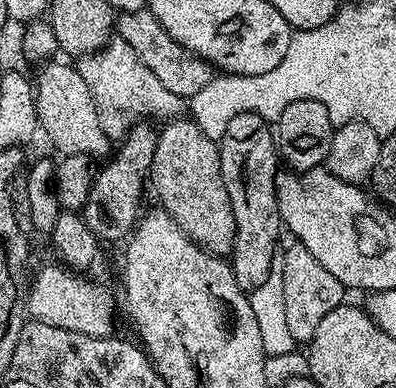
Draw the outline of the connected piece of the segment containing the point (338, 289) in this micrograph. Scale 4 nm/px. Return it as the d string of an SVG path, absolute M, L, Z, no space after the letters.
M290 242L290 247L284 248L279 259L279 266L283 273L284 304L287 307L288 328L297 345L308 344L311 337L315 337L315 328L331 309L342 306L346 302L347 289L334 277L327 273L302 243Z

